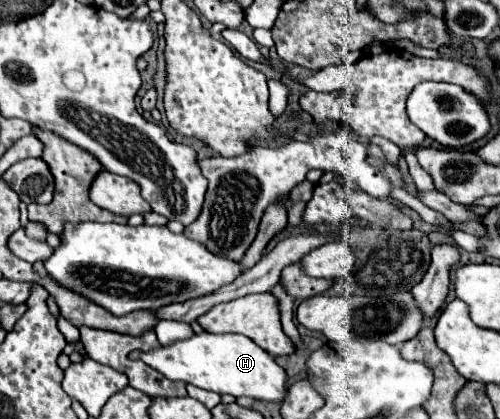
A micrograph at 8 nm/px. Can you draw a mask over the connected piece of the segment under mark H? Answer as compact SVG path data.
M203 331L191 339L149 351L143 355L143 361L173 381L185 381L207 391L277 403L287 397L287 371L277 365L273 355L245 335L215 335Z

